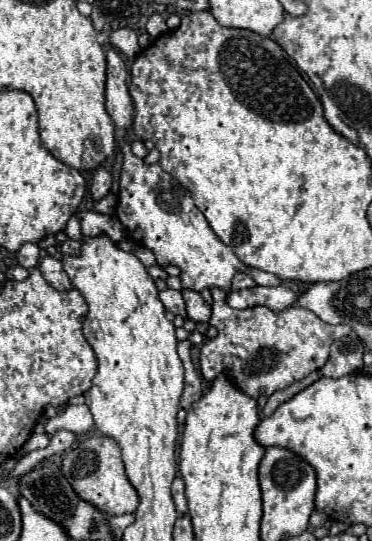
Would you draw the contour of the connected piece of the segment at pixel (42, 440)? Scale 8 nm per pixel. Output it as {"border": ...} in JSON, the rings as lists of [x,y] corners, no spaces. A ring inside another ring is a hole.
{"border":[[[30,435],[30,439],[22,445],[22,451],[30,453],[34,449],[44,449],[44,447],[48,447],[48,443],[50,443],[48,435]]]}

